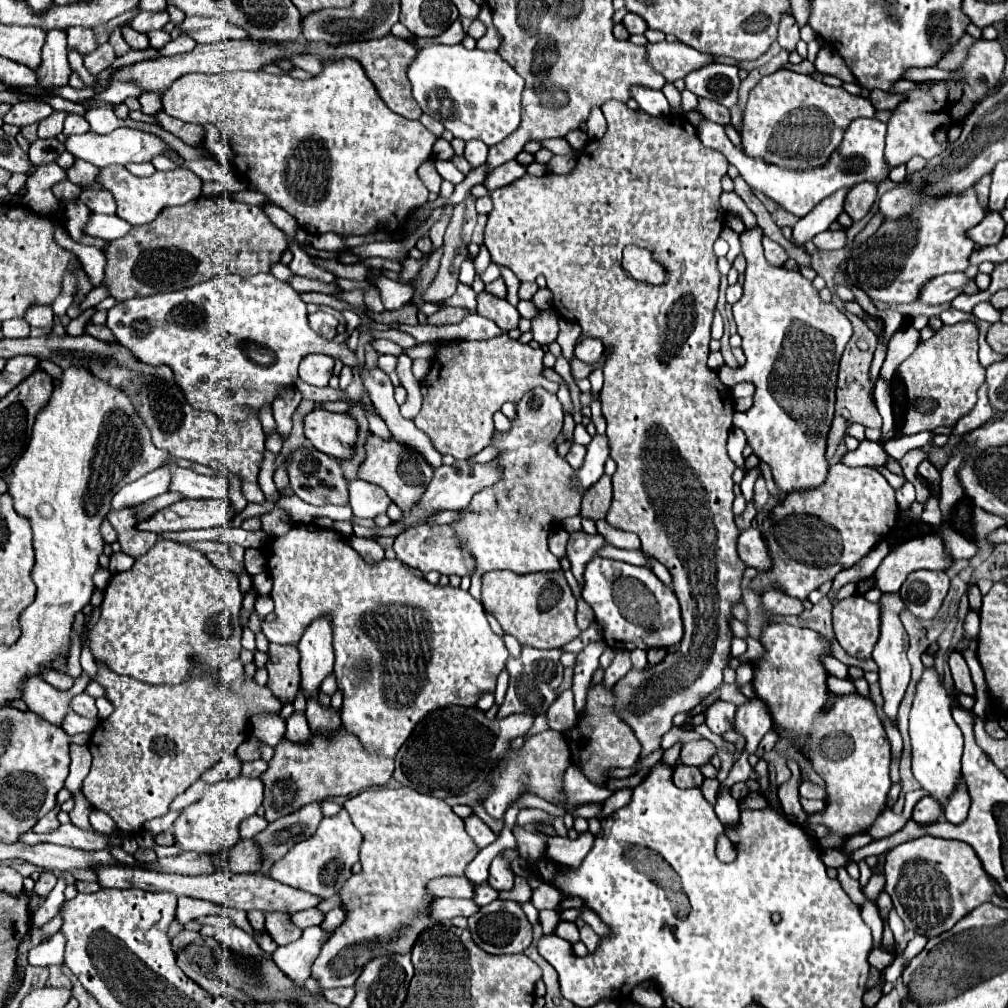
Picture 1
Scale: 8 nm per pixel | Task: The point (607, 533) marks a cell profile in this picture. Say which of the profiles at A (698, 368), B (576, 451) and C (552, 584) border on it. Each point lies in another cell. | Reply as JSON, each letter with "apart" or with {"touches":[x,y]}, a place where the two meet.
{"A":{"touches":[626,530]},"B":"apart","C":"apart"}

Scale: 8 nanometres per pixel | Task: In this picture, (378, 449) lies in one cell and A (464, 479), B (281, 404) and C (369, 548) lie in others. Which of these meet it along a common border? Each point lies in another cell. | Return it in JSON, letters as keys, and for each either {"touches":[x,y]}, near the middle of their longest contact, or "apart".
{"A":{"touches":[422,495]},"B":"apart","C":"apart"}

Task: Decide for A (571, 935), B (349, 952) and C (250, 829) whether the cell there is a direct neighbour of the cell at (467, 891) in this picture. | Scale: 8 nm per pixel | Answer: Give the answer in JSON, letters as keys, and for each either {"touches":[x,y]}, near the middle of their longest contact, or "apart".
{"A":"apart","B":{"touches":[440,876]},"C":"apart"}

